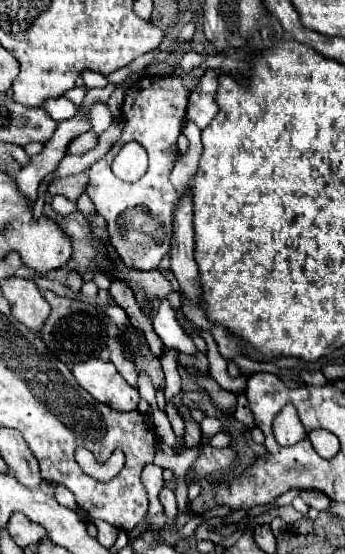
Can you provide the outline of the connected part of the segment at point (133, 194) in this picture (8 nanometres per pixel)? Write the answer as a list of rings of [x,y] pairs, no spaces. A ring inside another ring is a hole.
[[[179,74],[171,76],[141,76],[133,82],[123,100],[123,120],[125,128],[121,140],[111,148],[107,156],[95,162],[89,168],[89,186],[87,194],[95,204],[97,214],[107,220],[107,230],[111,238],[111,246],[115,248],[119,260],[127,268],[135,270],[155,270],[159,260],[169,254],[171,236],[173,236],[173,208],[181,200],[173,184],[169,182],[169,174],[173,170],[175,160],[179,158],[177,138],[185,124],[189,90],[181,84]],[[125,142],[139,142],[145,146],[149,154],[149,168],[145,176],[137,182],[123,182],[111,170],[111,162],[117,156],[119,148]]]

